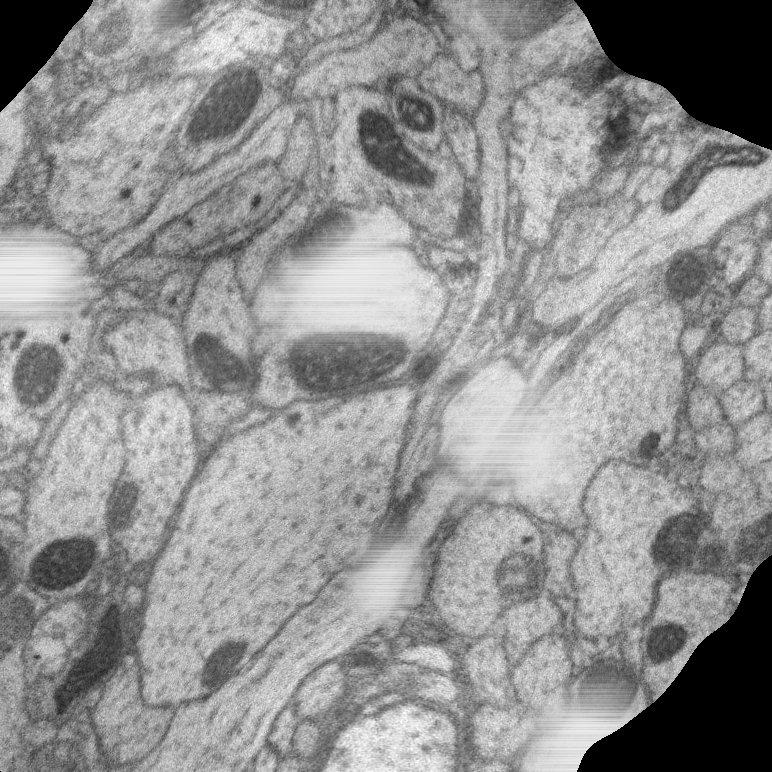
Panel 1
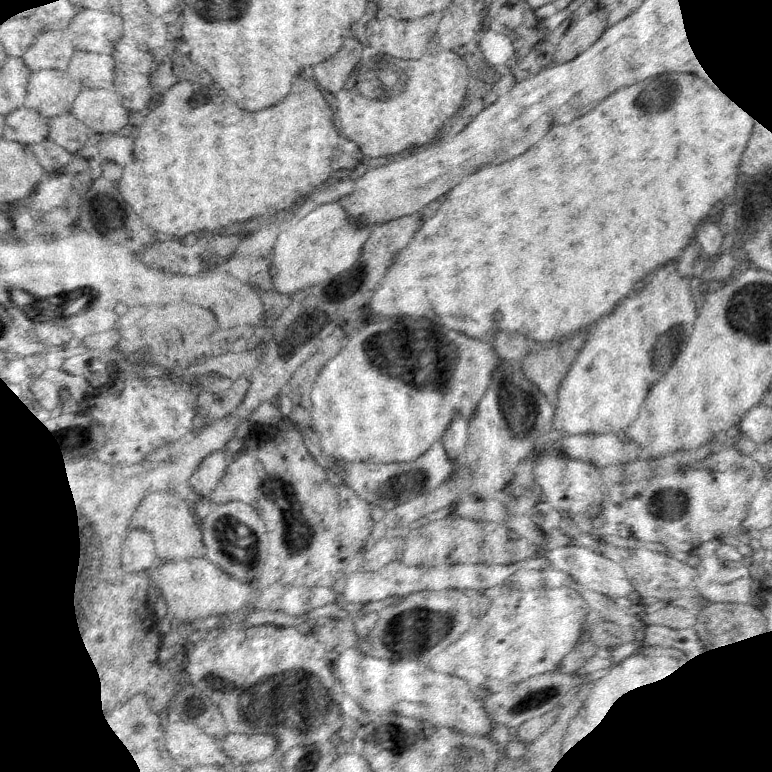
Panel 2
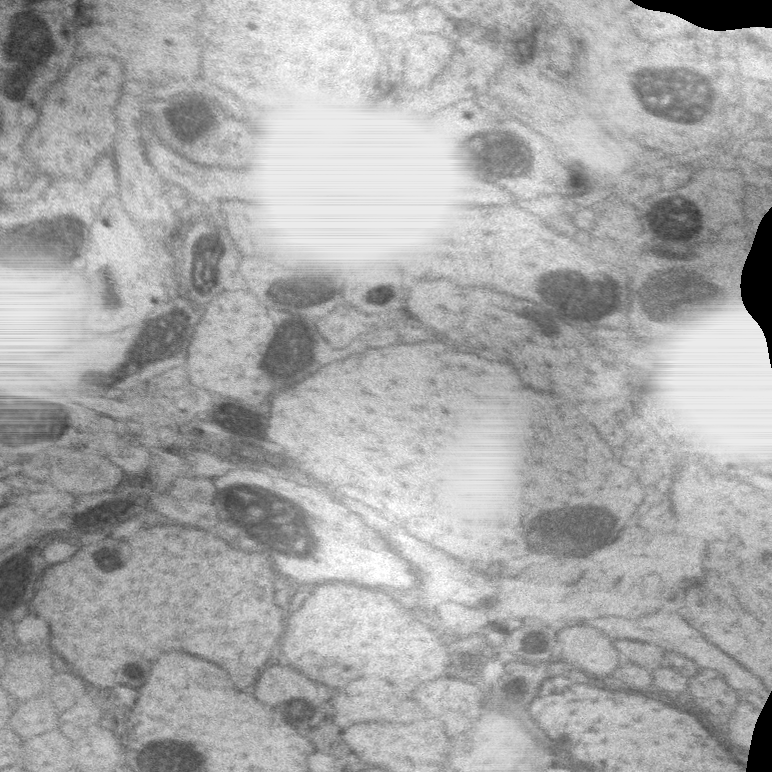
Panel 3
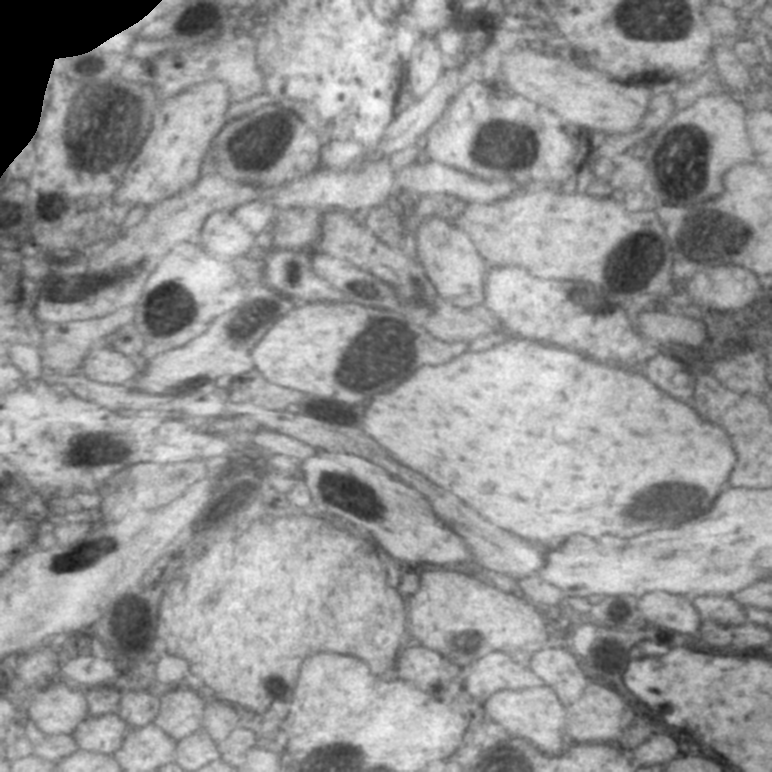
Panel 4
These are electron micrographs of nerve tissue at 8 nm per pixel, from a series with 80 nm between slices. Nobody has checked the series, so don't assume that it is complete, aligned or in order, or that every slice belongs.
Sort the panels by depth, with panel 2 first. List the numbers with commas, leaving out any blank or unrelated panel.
2, 1, 4, 3

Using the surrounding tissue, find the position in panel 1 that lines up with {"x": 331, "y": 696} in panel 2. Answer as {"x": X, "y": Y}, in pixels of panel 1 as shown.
{"x": 264, "y": 4}

